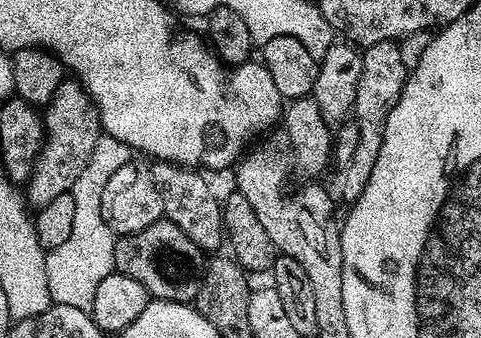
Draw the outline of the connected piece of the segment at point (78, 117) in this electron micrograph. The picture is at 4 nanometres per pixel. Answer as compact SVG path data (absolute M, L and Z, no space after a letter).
M75 80L58 84L58 92L54 92L47 106L43 107L42 117L44 143L40 145L40 154L26 183L27 205L36 212L46 208L56 196L71 191L74 180L78 180L86 169L90 152L94 152L94 144L98 144L102 133L92 97L84 91L82 83Z

